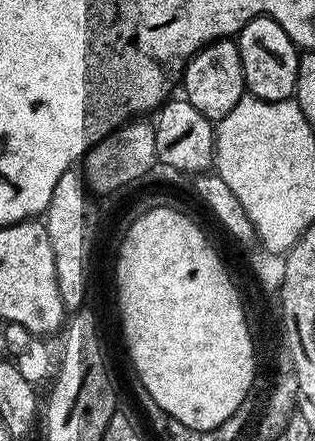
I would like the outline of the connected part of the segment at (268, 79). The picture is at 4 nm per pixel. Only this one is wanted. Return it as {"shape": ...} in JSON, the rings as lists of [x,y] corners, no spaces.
{"shape":[[[270,16],[251,18],[235,37],[239,58],[243,62],[245,91],[263,102],[283,102],[294,99],[295,78],[299,74],[299,49],[295,42]]]}

